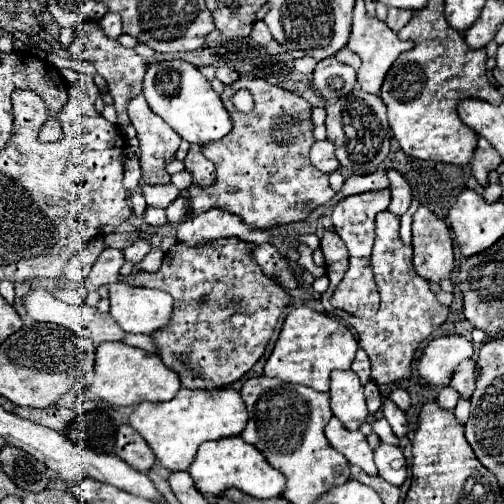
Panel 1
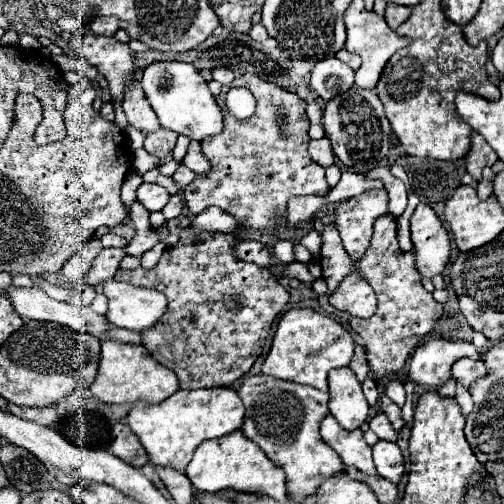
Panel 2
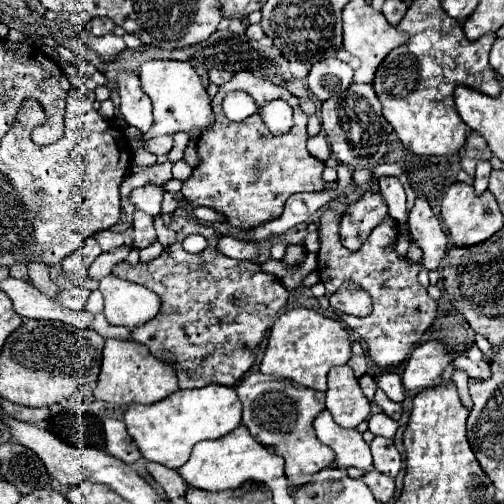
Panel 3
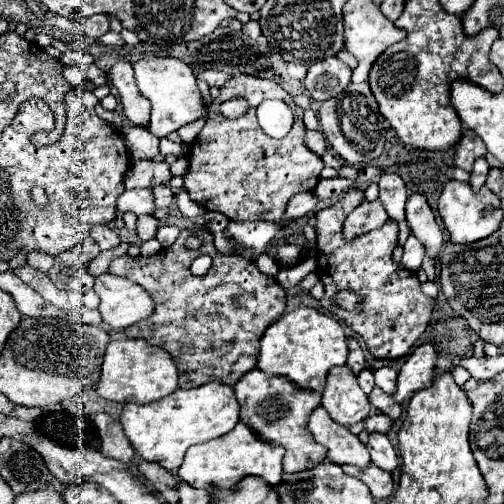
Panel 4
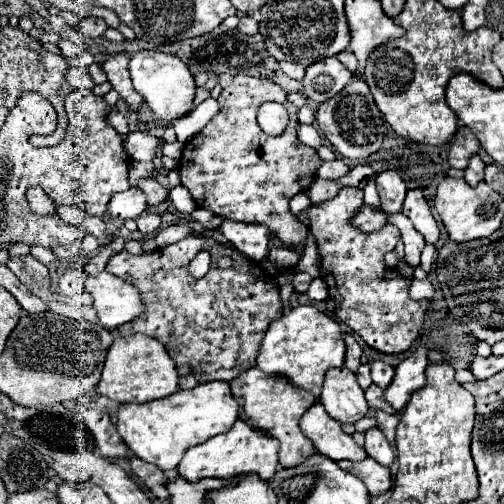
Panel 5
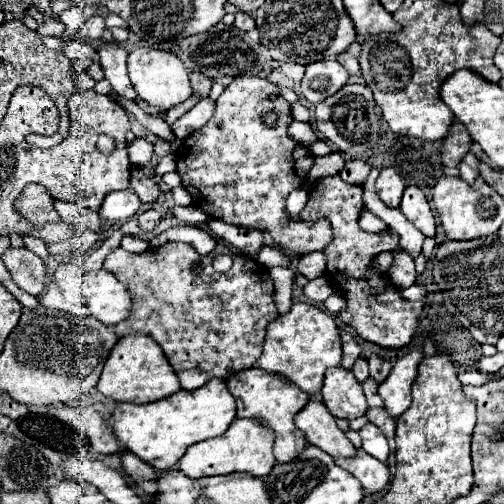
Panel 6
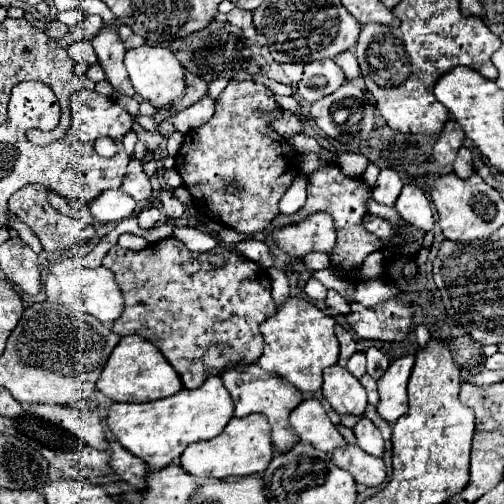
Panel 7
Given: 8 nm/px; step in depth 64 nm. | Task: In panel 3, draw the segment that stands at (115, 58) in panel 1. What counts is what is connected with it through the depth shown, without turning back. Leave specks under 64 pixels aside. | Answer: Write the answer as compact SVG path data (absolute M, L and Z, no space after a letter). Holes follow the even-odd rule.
M80 32L78 38L86 46L90 46L94 52L98 52L102 56L102 60L112 60L118 52L122 52L126 48L124 40L116 34L106 34L106 36L96 38L96 36L88 36L88 32Z

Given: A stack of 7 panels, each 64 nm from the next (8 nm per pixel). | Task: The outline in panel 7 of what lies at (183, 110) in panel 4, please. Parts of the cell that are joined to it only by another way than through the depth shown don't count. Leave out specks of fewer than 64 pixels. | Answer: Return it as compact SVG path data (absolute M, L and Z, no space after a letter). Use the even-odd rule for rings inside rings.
M162 46L130 48L126 50L124 64L136 94L148 100L154 108L166 108L176 98L180 98L180 94L184 94L184 68L168 48L162 48Z

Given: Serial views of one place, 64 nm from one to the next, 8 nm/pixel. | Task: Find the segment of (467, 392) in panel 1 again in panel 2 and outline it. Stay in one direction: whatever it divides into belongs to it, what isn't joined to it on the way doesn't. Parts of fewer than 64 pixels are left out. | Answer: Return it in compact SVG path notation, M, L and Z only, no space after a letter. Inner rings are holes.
M460 358L454 366L452 366L452 376L456 380L462 380L466 386L470 386L476 378L484 378L488 374L488 368L484 366L482 360L468 360L468 358Z

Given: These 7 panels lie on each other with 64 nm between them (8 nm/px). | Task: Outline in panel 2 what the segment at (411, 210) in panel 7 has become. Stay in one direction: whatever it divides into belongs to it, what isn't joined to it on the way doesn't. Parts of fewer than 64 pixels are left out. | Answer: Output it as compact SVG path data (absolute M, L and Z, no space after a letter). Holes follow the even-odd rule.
M420 202L416 206L410 218L410 230L418 272L426 278L442 274L450 260L450 236L428 204Z

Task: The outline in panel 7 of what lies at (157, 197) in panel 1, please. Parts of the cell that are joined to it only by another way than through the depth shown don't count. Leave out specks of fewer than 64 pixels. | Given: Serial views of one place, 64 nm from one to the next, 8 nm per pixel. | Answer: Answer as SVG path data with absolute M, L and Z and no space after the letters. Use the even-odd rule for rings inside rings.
M104 190L100 196L96 196L90 202L94 224L120 222L128 218L134 212L134 208L136 208L136 200L124 194L122 190Z

